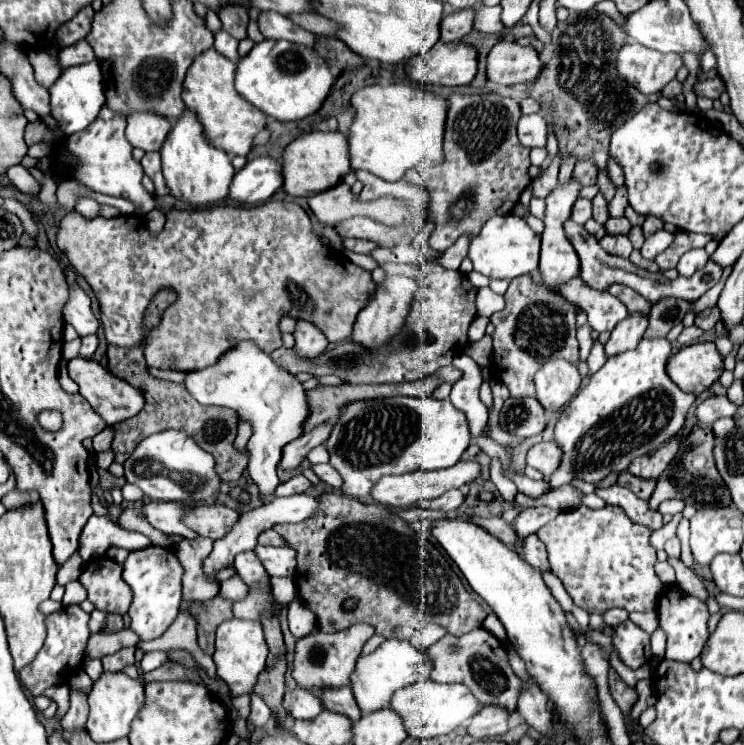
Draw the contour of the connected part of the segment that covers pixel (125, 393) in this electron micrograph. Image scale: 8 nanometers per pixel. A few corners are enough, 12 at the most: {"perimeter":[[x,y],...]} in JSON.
{"perimeter":[[74,357],[80,395],[116,425],[144,407],[144,395],[96,361]]}

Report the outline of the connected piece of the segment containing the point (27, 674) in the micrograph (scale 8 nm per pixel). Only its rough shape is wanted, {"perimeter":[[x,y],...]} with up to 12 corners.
{"perimeter":[[80,605],[46,617],[36,659],[18,673],[34,697],[82,667],[90,615]]}

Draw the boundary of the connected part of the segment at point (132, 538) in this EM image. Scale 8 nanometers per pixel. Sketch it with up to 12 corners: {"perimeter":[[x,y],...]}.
{"perimeter":[[92,515],[80,537],[84,561],[112,545],[138,551],[152,545],[141,533],[124,531],[110,515]]}

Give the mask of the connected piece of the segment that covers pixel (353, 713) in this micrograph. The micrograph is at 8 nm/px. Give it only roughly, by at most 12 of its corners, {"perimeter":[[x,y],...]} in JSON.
{"perimeter":[[350,687],[322,691],[326,709],[350,721],[362,715]]}

